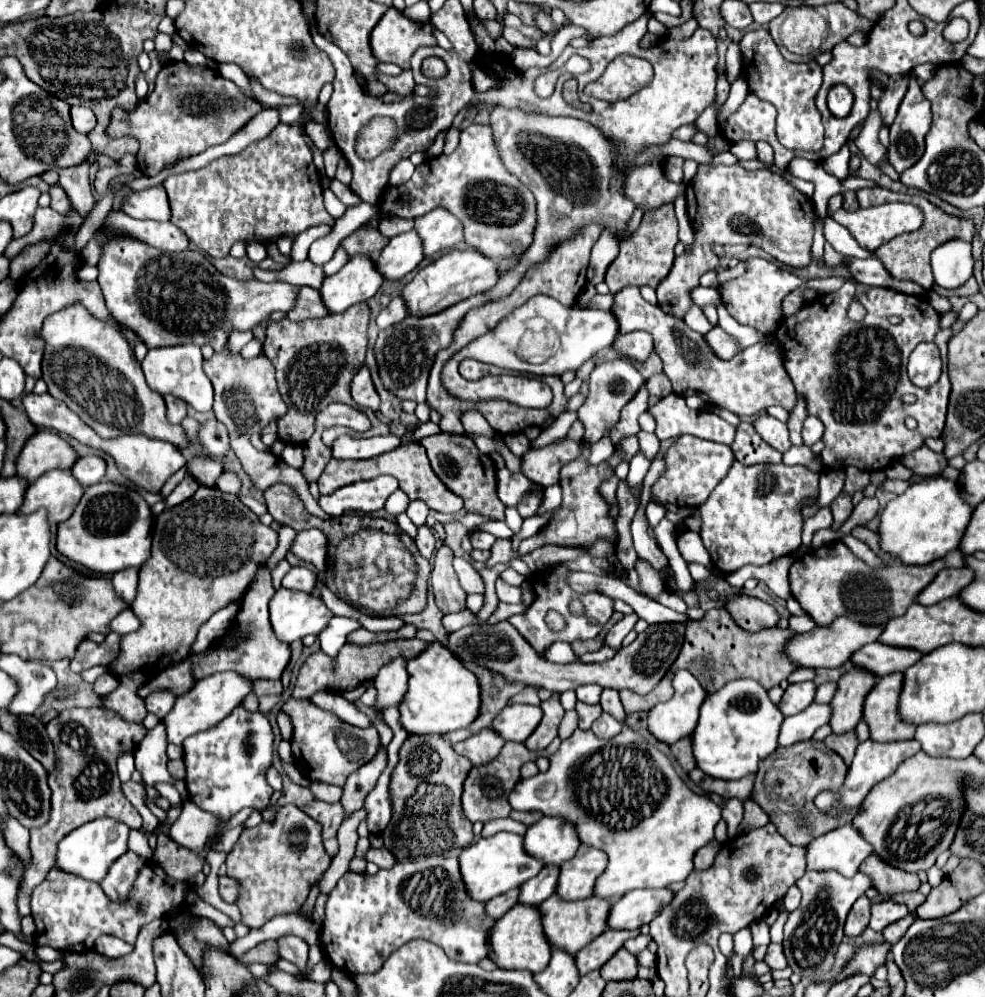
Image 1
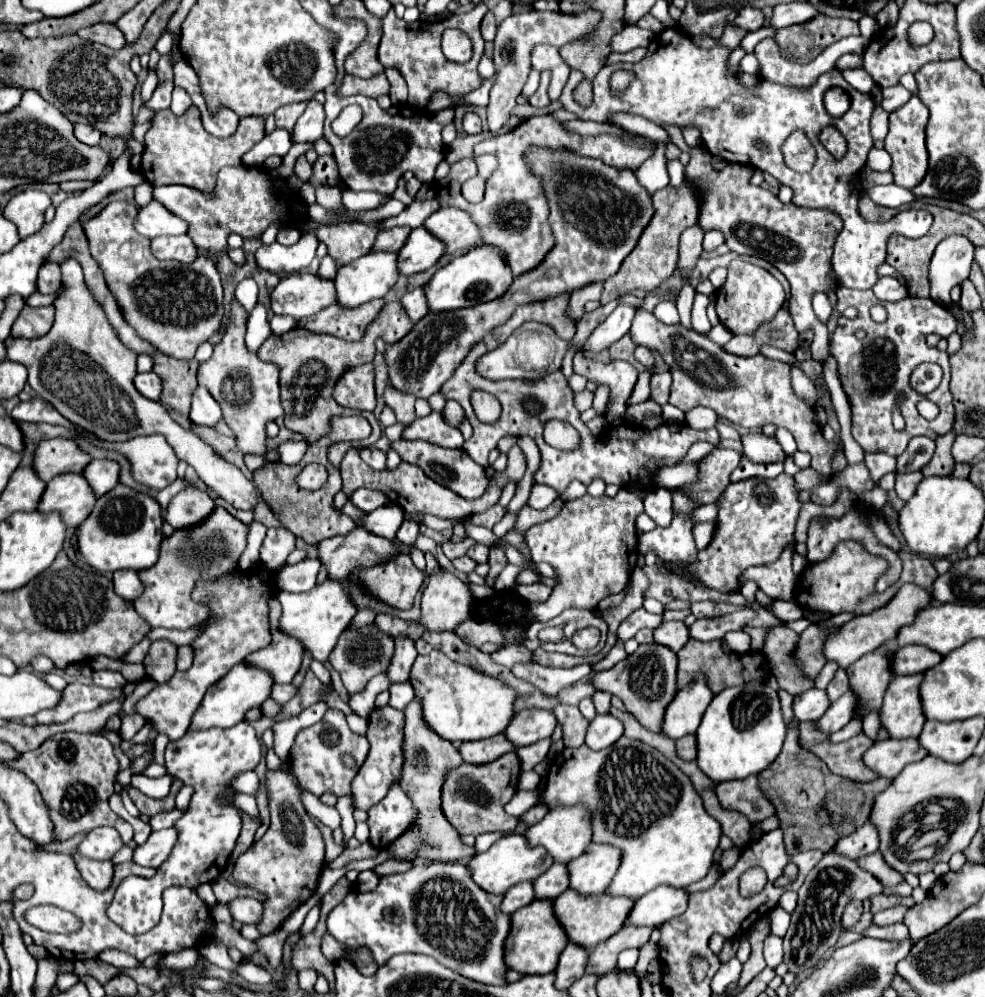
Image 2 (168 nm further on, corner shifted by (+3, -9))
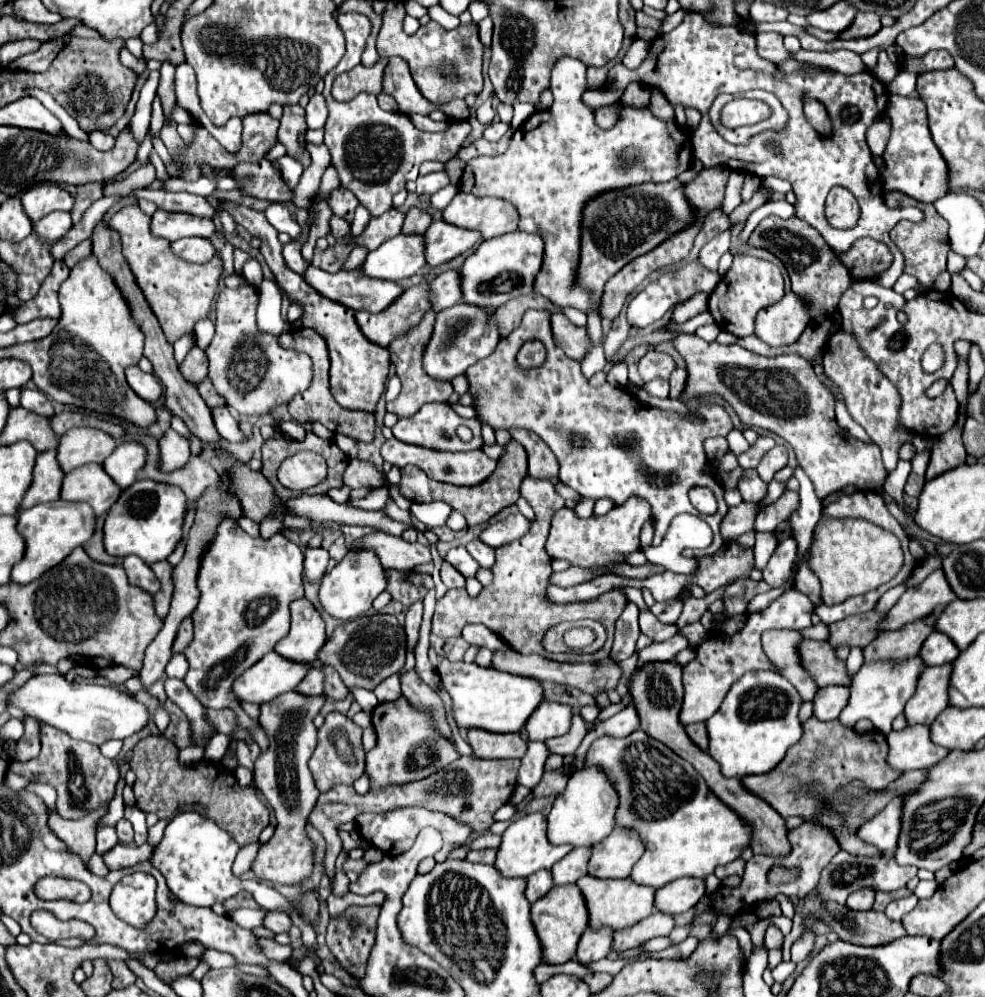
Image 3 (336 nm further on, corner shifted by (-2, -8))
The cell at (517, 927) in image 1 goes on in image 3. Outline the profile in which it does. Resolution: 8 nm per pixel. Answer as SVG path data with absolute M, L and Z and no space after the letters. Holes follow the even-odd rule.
M577 883L553 887L545 897L531 905L531 921L535 925L537 937L543 945L543 957L547 963L567 963L575 957L577 943L583 931L589 927L589 915L585 915L585 899L577 891Z

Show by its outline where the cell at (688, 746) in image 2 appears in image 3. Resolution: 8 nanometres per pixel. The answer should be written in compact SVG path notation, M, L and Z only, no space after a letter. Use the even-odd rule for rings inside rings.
M701 721L701 723L693 723L693 725L687 725L685 731L687 731L687 735L691 737L691 741L693 741L697 747L701 747L703 751L707 751L709 737L707 737L707 727L705 727L703 721Z

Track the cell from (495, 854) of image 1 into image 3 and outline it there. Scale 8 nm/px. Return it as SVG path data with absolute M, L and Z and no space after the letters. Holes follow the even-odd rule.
M529 813L517 821L513 821L503 833L503 843L497 853L495 867L505 877L529 877L539 869L551 869L557 861L561 861L573 847L569 845L551 845L547 839L547 819L543 813Z

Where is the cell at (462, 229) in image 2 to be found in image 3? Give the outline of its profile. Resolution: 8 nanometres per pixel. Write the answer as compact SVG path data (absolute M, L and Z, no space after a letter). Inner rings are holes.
M459 191L453 197L453 201L443 209L443 219L457 227L477 229L483 233L483 239L491 239L497 235L517 231L517 209L511 203L505 203L503 199L493 199L493 197L475 197L463 191Z

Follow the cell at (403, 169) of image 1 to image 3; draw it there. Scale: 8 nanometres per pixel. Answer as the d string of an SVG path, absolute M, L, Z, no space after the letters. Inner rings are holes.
M447 171L429 173L429 175L425 175L425 179L423 179L423 177L419 177L419 179L417 179L417 193L419 193L419 195L423 195L423 193L433 195L435 191L439 191L439 189L447 187L449 183L451 183L451 181L449 181Z

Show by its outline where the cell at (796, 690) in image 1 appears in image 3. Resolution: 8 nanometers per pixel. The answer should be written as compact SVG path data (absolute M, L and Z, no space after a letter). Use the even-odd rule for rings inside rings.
M823 687L817 691L813 699L813 705L815 705L813 713L821 721L833 721L845 709L847 701L849 701L847 687Z

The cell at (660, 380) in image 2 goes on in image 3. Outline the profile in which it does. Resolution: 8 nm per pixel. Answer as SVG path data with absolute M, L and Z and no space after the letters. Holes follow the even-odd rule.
M675 369L671 373L671 395L669 395L671 399L677 399L683 393L683 389L685 389L685 377L687 377L685 369Z

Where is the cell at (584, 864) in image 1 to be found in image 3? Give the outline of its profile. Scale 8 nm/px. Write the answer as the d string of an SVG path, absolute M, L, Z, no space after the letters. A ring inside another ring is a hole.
M615 827L609 837L593 847L589 875L599 879L625 879L643 855L645 845L633 829Z

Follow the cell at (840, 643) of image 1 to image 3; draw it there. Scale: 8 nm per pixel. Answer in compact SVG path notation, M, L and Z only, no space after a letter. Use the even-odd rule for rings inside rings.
M939 567L921 585L911 587L903 593L903 597L889 611L887 619L881 623L881 631L899 629L935 611L941 613L947 607L947 603L953 599L955 599L953 589L949 587L949 581L945 579L945 573Z

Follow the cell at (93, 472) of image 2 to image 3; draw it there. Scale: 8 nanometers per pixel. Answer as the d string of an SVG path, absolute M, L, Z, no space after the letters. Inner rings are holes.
M137 441L121 443L103 463L105 471L113 477L119 487L131 487L137 479L137 473L143 469L147 459L147 451Z

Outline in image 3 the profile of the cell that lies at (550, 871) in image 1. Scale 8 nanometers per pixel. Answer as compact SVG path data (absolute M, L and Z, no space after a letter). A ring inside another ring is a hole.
M575 847L567 857L563 857L559 863L555 863L551 869L555 885L575 883L579 877L587 875L589 851L591 851L591 847Z

